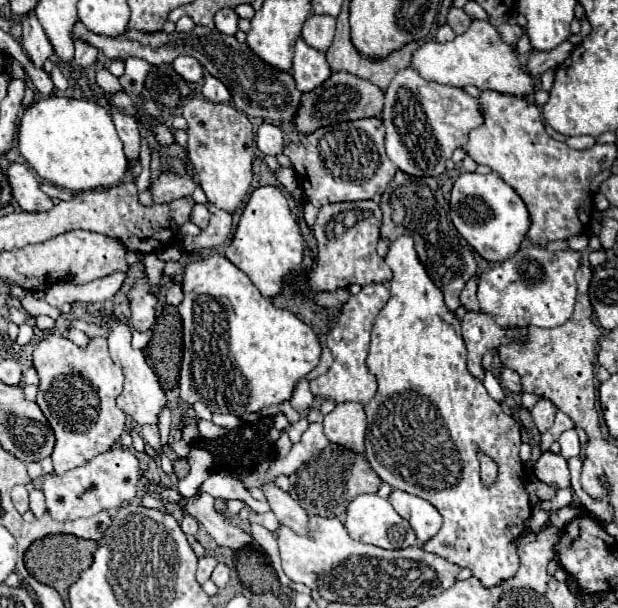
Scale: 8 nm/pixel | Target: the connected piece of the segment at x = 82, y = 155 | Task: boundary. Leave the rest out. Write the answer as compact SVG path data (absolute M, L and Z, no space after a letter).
M52 96L28 106L20 120L18 150L44 180L72 192L116 186L128 170L110 112L86 98Z

